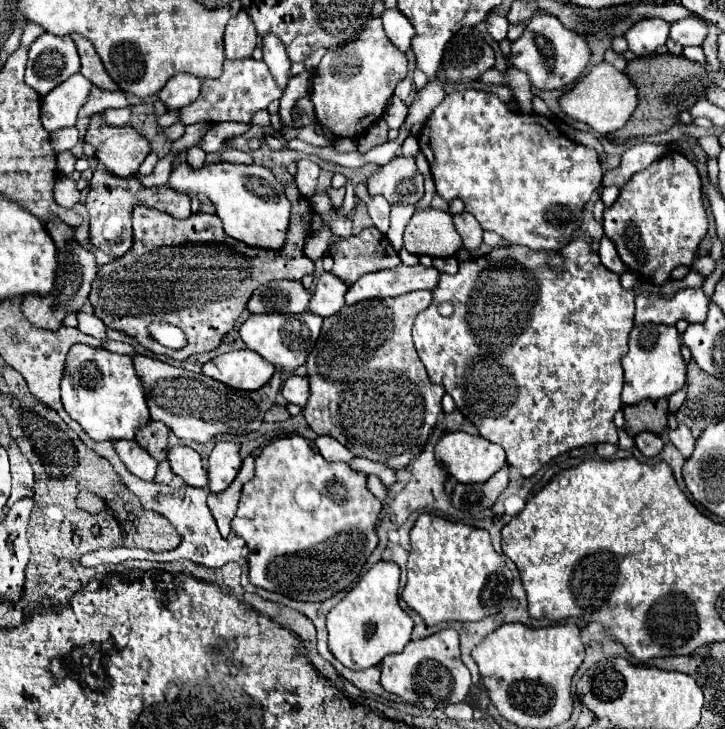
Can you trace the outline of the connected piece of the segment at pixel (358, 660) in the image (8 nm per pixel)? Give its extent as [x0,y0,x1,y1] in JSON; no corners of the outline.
[326,561,412,669]

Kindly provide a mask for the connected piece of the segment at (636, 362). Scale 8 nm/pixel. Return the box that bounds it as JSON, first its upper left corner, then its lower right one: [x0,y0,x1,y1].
[622,323,686,405]

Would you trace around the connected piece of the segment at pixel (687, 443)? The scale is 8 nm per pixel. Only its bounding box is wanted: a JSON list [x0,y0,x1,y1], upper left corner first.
[670,425,694,459]

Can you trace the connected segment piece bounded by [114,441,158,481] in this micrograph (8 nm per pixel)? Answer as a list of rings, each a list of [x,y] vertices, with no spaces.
[[[116,441],[114,449],[122,463],[142,481],[152,481],[158,463],[136,441]]]

